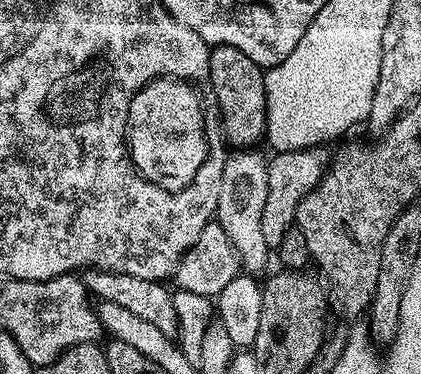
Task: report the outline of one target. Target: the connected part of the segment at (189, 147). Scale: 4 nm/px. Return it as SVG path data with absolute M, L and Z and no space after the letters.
M157 78L131 101L126 144L137 172L160 189L178 193L188 188L209 156L203 109L193 87L178 78Z

